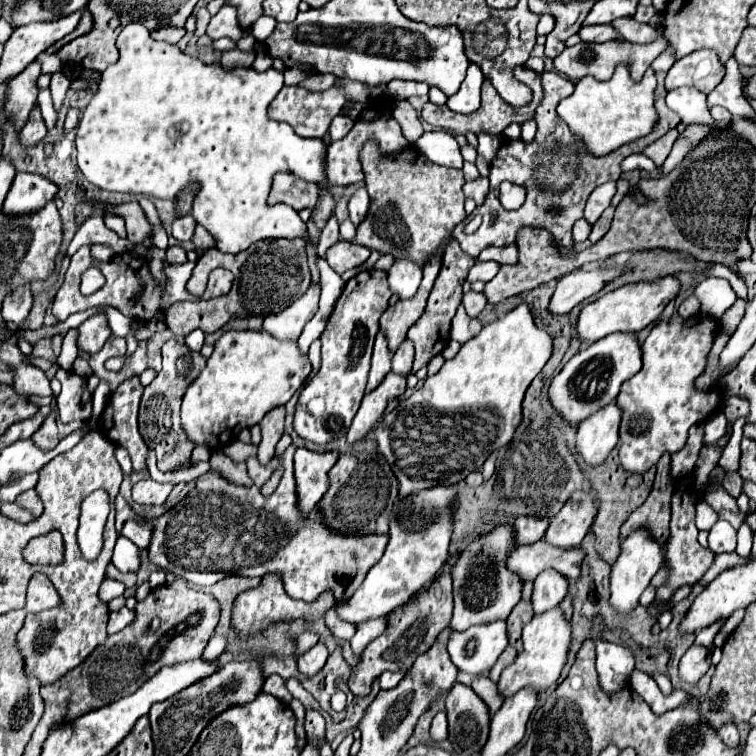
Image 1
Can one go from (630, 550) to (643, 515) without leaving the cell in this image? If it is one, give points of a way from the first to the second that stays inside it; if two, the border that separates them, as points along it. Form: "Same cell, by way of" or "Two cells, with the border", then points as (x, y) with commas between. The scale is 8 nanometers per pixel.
Two cells, with the border (621, 541), (624, 541), (626, 536), (636, 528), (646, 525), (652, 533), (654, 540), (663, 545)

